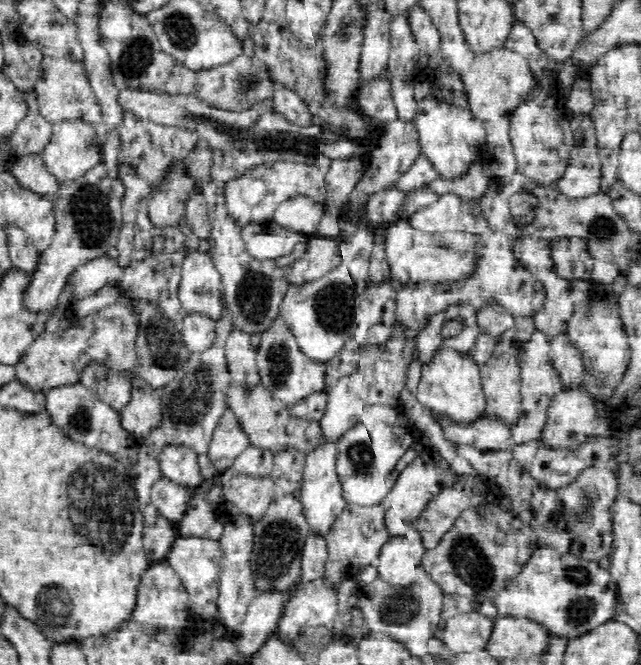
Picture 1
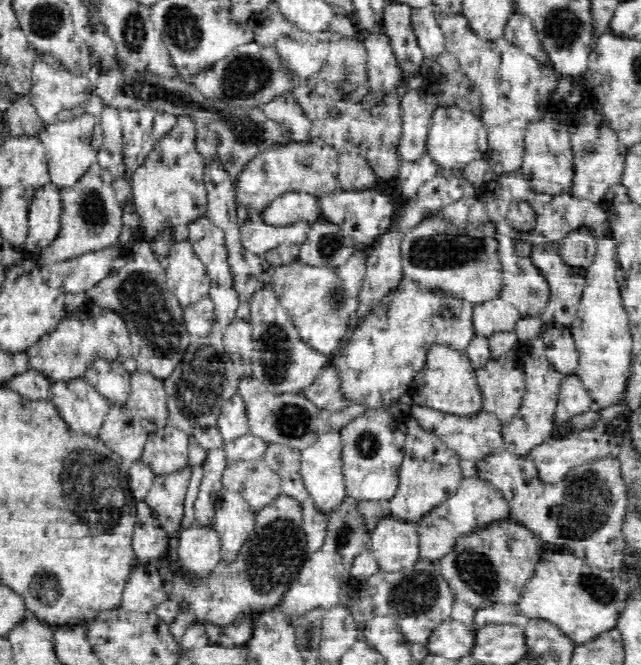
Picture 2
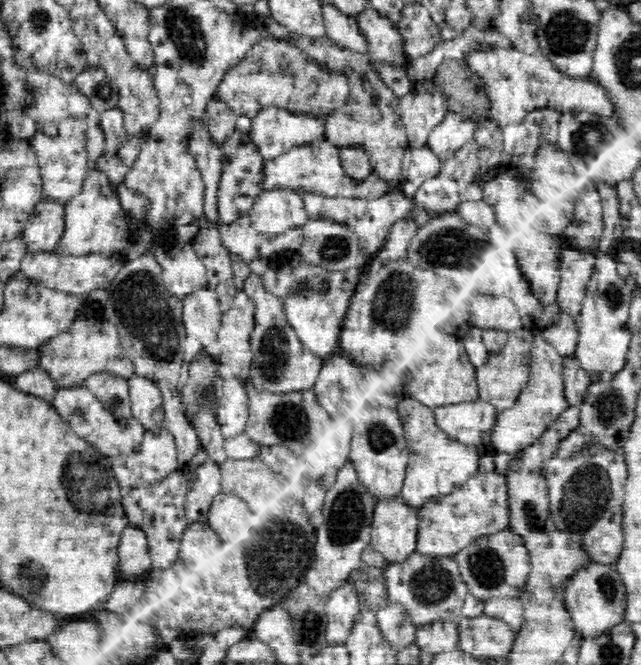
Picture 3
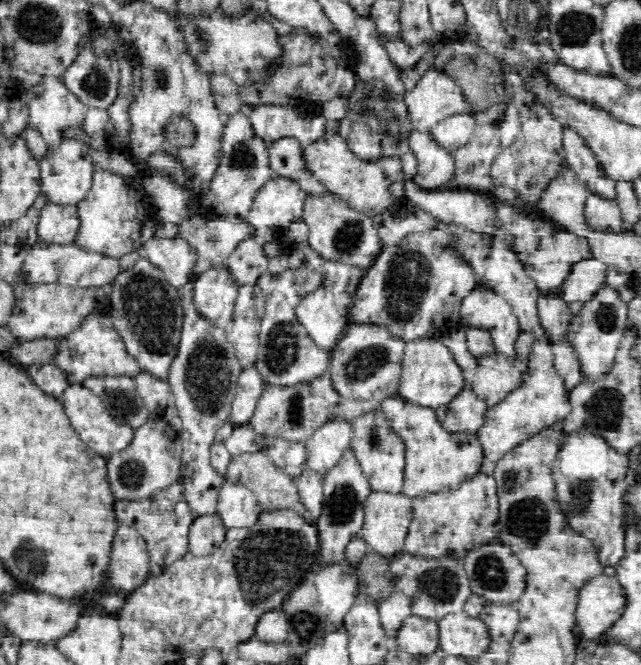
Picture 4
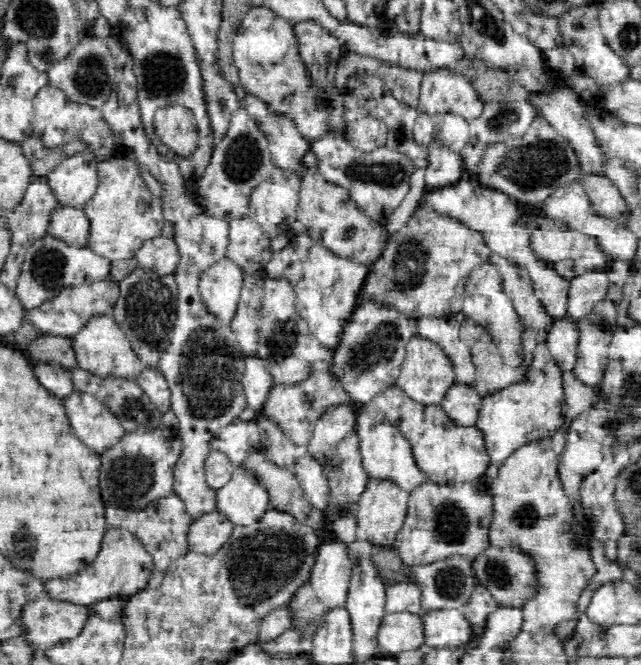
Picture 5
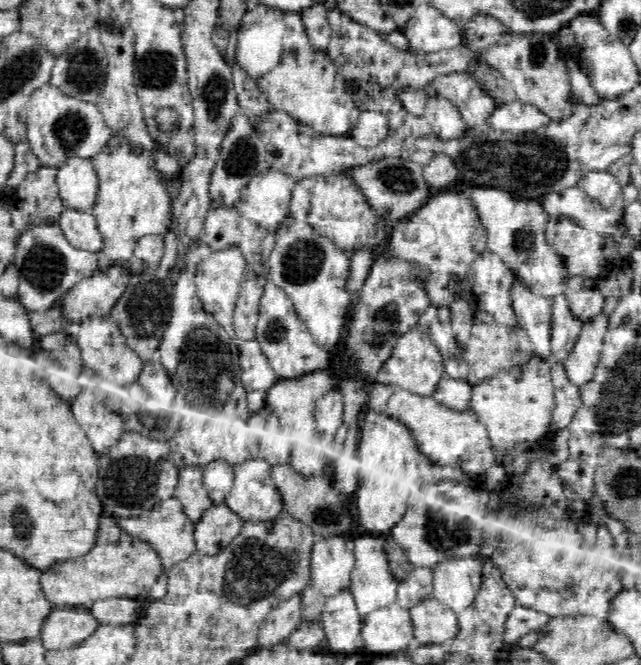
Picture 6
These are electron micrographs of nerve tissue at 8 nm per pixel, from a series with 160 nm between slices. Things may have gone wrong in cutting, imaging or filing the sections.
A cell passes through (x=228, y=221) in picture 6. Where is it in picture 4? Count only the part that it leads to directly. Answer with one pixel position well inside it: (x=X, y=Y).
(x=249, y=262)

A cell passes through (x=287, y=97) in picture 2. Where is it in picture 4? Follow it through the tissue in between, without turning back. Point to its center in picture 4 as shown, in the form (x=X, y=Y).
(x=272, y=123)

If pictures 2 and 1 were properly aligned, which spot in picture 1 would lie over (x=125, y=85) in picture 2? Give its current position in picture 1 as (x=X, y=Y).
(x=127, y=92)

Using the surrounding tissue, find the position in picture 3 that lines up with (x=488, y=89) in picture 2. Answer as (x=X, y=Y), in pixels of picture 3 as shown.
(x=484, y=93)

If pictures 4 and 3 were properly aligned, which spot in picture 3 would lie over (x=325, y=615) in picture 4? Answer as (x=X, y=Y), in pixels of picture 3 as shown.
(x=329, y=611)

